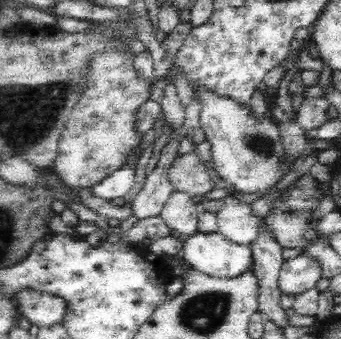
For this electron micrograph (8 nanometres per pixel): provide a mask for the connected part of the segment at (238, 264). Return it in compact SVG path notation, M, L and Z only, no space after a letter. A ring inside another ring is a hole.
M218 231L187 236L183 248L182 259L209 279L235 278L253 263L249 245L232 243Z

